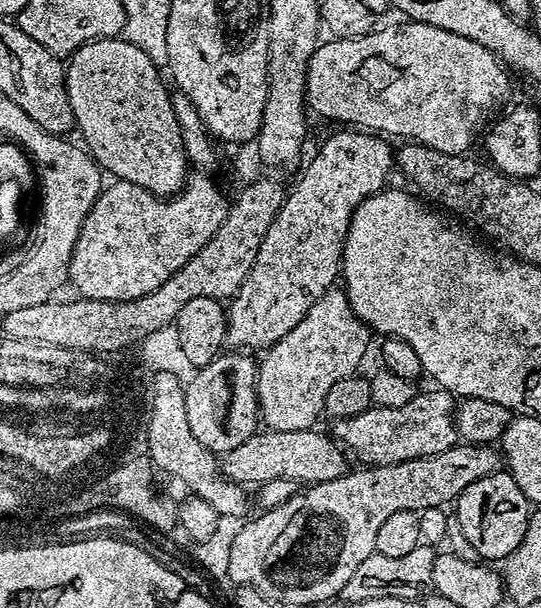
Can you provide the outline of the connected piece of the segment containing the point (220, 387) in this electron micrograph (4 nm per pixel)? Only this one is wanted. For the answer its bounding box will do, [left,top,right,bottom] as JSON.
[184,352,259,455]

